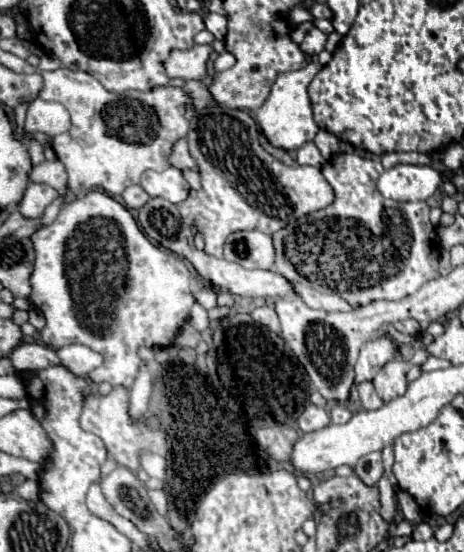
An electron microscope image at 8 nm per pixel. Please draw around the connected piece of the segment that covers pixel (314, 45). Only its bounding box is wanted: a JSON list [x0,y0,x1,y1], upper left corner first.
[300,28,326,56]

